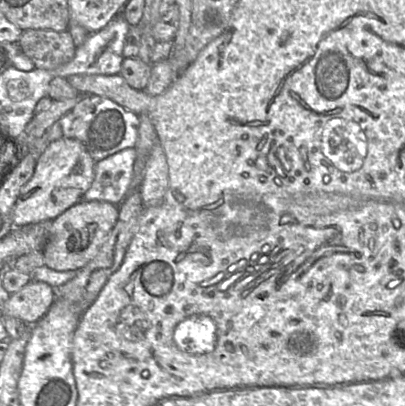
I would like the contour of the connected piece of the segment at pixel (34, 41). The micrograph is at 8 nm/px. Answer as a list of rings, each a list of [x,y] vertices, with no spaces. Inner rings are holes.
[[[23,30],[17,44],[20,51],[31,59],[35,68],[48,71],[70,62],[76,50],[68,30]]]

